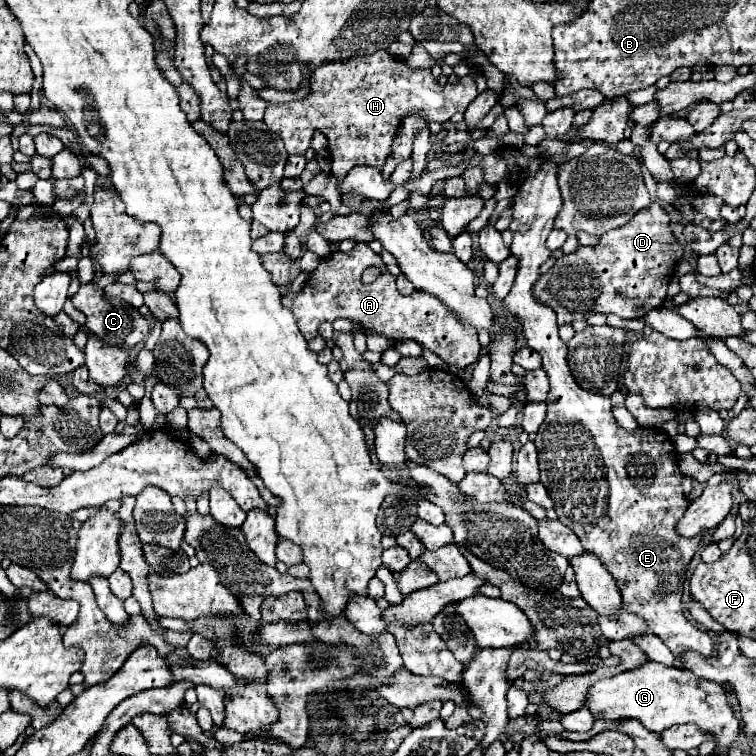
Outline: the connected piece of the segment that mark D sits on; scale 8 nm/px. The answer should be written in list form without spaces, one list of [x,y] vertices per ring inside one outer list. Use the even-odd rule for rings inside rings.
[[[651,201],[649,207],[643,211],[637,211],[637,215],[619,229],[609,231],[601,237],[597,247],[579,247],[575,253],[569,253],[545,273],[535,283],[535,297],[549,305],[557,313],[557,323],[571,323],[577,319],[589,319],[595,313],[613,313],[621,319],[641,319],[651,309],[663,305],[667,285],[675,273],[675,265],[679,257],[683,255],[681,245],[675,241],[675,233],[671,231],[671,217],[665,213],[665,209],[659,205],[659,201]]]

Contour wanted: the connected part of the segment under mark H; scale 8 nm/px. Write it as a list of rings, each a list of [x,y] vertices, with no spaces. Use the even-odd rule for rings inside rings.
[[[377,51],[373,55],[349,59],[345,63],[327,63],[319,67],[313,73],[313,85],[311,93],[305,99],[279,103],[279,105],[267,105],[265,109],[265,124],[270,131],[277,132],[283,140],[288,155],[303,155],[310,147],[313,131],[319,129],[327,137],[327,149],[331,157],[331,175],[337,179],[343,179],[347,171],[351,171],[355,165],[369,165],[369,167],[383,167],[385,159],[389,155],[389,147],[393,141],[393,135],[397,133],[397,127],[401,125],[403,117],[409,113],[421,113],[429,121],[445,123],[455,113],[463,113],[467,105],[477,97],[475,79],[471,75],[461,78],[457,85],[445,85],[441,87],[431,73],[431,67],[415,69],[409,67],[405,61],[393,61],[387,51]]]

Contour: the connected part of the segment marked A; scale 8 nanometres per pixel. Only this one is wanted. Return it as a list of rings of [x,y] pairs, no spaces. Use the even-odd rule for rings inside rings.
[[[357,243],[347,253],[335,251],[325,259],[321,259],[319,267],[311,271],[303,289],[299,293],[283,295],[281,303],[293,311],[295,321],[307,341],[311,341],[317,335],[317,327],[323,321],[335,321],[343,317],[353,321],[365,331],[385,335],[393,341],[413,339],[425,345],[425,349],[439,355],[447,365],[459,369],[473,365],[481,353],[477,331],[473,331],[473,327],[465,329],[459,323],[459,319],[449,309],[445,309],[445,305],[437,297],[425,291],[415,291],[413,295],[401,295],[395,287],[395,277],[389,273],[381,255],[371,251],[367,243]],[[369,265],[381,269],[381,275],[373,285],[365,285],[361,281],[361,275]]]

